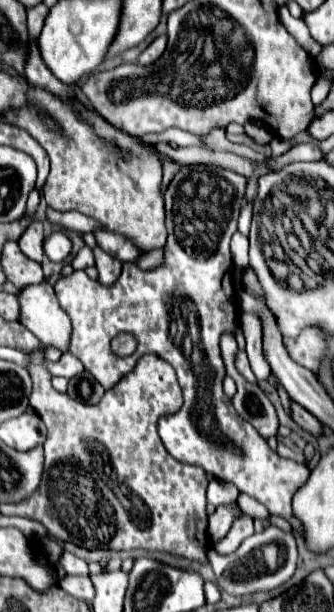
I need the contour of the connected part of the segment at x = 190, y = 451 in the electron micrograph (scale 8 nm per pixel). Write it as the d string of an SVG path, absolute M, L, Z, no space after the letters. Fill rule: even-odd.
M190 164L182 166L180 172L172 178L164 192L166 204L166 228L168 228L168 242L164 246L164 264L148 270L138 272L138 282L132 282L132 262L124 262L120 278L112 286L104 286L96 280L90 280L84 270L74 270L70 276L64 276L56 282L56 296L60 306L72 318L72 336L68 344L68 352L80 358L80 362L102 382L104 388L114 386L122 374L130 372L136 360L142 354L156 354L166 360L178 374L178 382L184 394L184 406L172 414L162 418L158 424L158 434L170 454L186 464L202 466L208 474L236 484L240 492L262 502L270 514L278 514L286 518L298 534L302 528L292 514L290 502L294 492L306 482L310 470L306 464L298 464L294 460L284 460L270 450L266 440L254 430L254 426L246 424L234 410L230 398L222 392L222 380L226 376L222 352L220 352L220 338L222 334L236 334L238 316L236 316L236 302L234 302L234 286L232 286L232 256L230 256L230 238L238 230L238 214L244 204L248 178L240 176L232 170L220 166L204 166L204 164ZM118 332L132 332L138 338L138 348L132 356L116 358L110 352L110 340Z

